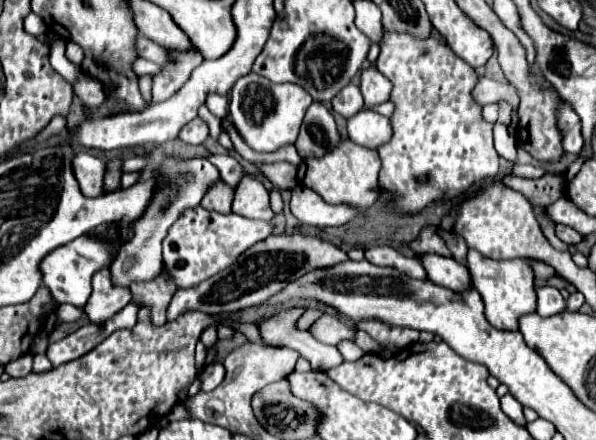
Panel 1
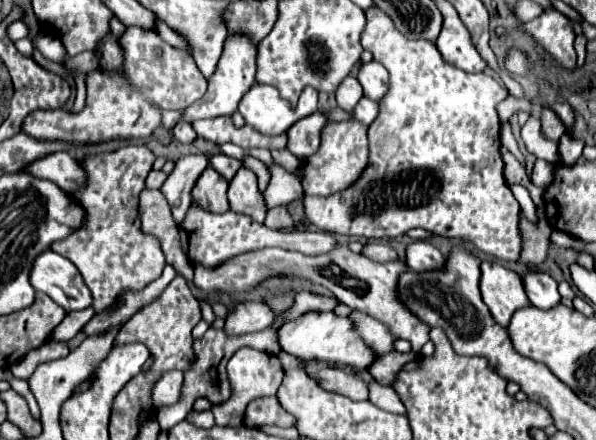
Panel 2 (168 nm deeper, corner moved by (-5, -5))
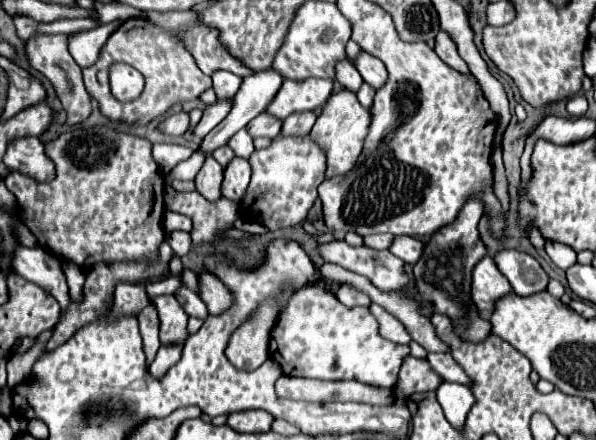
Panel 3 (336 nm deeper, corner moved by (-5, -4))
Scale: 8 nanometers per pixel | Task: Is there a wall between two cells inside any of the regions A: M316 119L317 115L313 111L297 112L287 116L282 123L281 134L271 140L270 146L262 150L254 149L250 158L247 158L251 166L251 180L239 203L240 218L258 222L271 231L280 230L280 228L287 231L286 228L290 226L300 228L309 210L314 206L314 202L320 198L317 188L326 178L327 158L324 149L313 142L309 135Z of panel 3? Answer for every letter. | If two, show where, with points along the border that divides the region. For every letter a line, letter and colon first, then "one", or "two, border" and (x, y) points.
A: two, border (281, 134), (295, 135), (308, 135)

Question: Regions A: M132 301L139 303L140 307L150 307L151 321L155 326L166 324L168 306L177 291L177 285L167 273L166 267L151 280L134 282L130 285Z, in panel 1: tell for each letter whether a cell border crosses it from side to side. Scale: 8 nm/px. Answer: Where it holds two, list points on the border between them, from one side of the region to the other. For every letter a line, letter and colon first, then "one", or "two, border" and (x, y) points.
A: one

